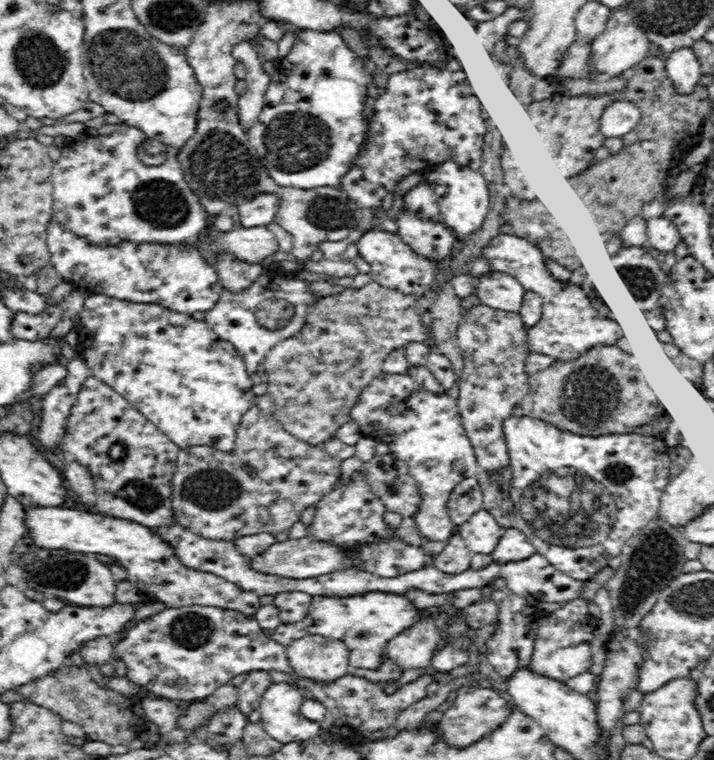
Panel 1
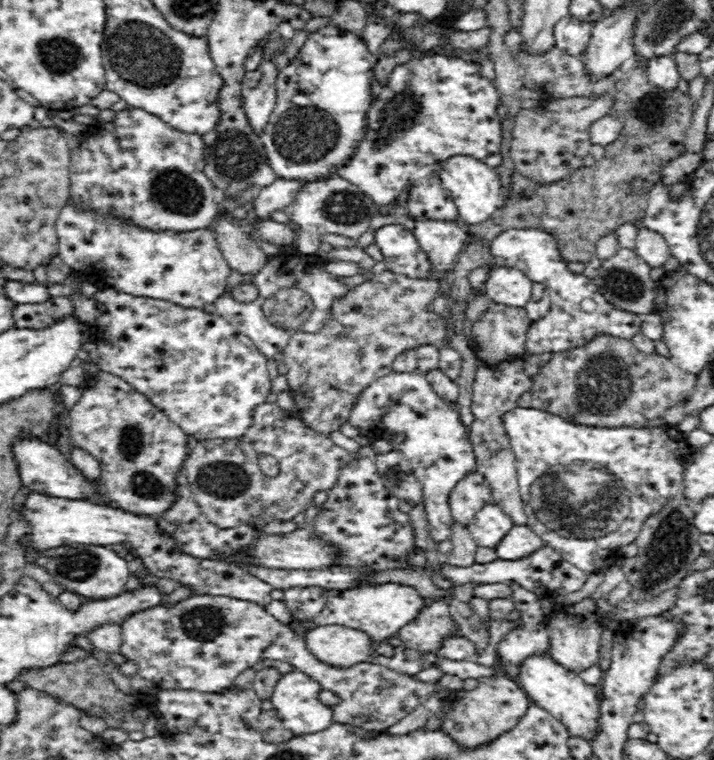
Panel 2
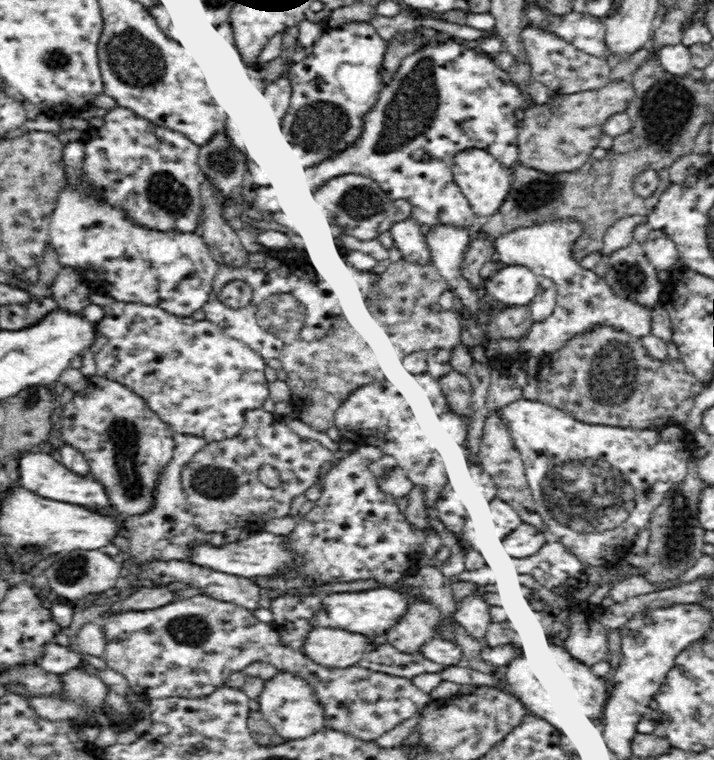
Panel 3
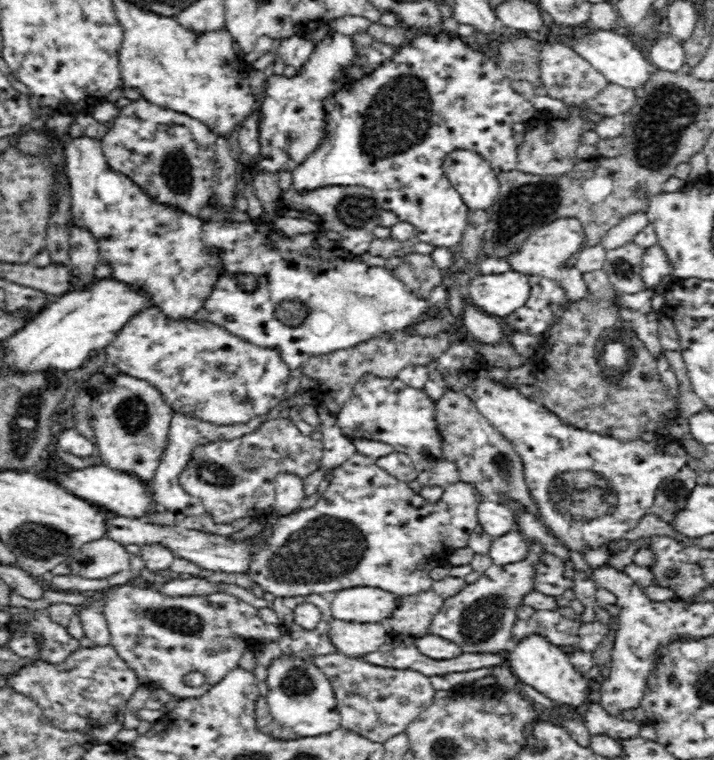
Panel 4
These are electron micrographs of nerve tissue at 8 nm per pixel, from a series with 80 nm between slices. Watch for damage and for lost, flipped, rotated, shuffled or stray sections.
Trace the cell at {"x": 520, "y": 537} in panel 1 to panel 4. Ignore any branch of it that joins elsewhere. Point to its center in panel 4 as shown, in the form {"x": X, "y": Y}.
{"x": 511, "y": 548}

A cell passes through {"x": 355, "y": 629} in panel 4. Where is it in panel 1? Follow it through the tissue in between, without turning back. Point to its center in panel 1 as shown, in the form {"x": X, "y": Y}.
{"x": 319, "y": 660}

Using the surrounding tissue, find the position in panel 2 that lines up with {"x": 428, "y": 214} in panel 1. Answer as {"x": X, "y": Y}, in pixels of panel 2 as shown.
{"x": 439, "y": 207}

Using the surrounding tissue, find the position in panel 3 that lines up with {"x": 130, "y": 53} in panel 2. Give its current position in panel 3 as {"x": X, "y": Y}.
{"x": 121, "y": 58}

